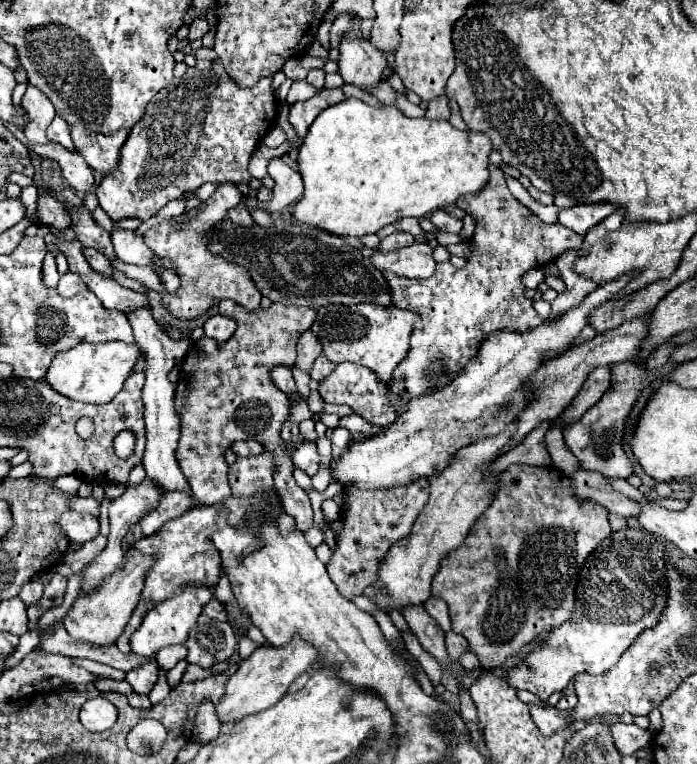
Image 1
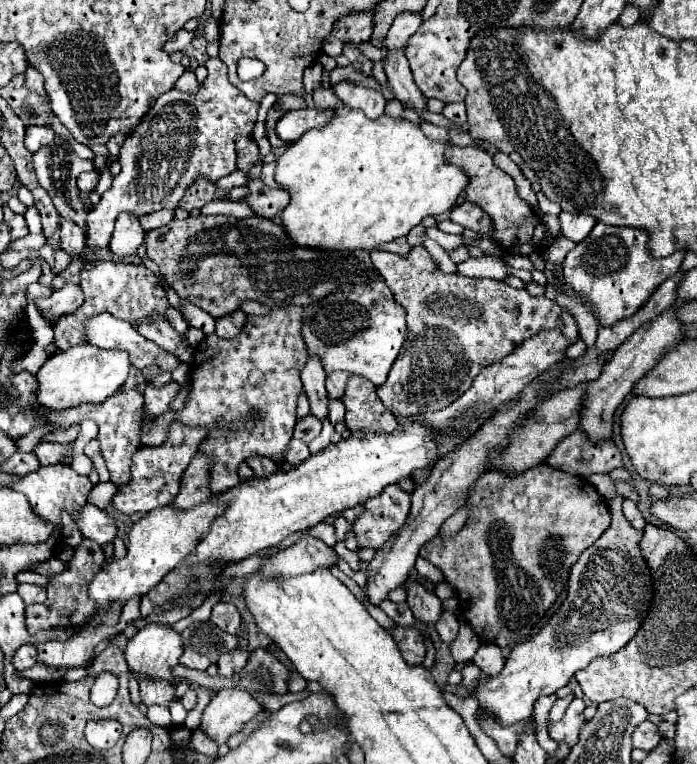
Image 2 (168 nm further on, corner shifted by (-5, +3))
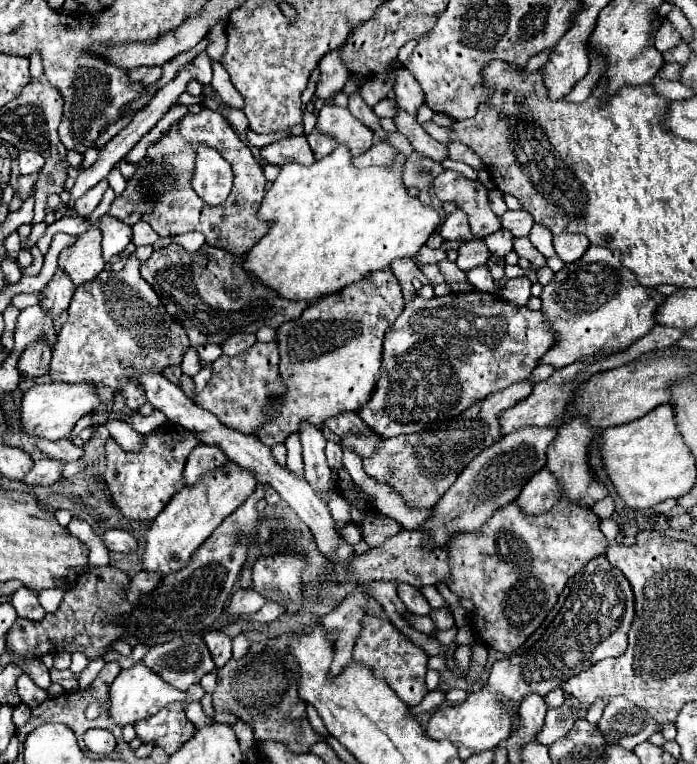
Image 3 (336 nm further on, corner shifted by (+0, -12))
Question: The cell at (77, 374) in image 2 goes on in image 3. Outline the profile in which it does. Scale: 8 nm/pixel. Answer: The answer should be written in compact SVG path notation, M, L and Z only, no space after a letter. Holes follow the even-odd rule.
M35 383L29 391L23 393L19 407L21 429L31 437L41 437L49 441L57 441L61 437L69 437L75 423L95 411L99 405L99 397L95 387L89 383Z

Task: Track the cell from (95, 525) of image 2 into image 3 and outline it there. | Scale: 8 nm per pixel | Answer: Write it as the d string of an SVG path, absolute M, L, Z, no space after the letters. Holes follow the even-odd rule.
M109 529L109 531L103 535L103 539L105 539L109 551L121 551L121 553L137 551L137 539L135 539L129 531Z

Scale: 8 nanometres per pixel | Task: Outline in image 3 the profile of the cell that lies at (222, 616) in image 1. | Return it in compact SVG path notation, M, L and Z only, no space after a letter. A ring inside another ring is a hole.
M209 631L203 635L203 639L213 655L215 667L223 667L231 659L231 637L227 637L223 631Z

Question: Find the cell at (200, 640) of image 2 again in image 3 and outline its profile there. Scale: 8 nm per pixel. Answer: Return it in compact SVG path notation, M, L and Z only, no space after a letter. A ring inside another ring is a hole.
M193 633L151 647L145 653L143 663L179 691L199 683L205 673L215 669L203 637Z

